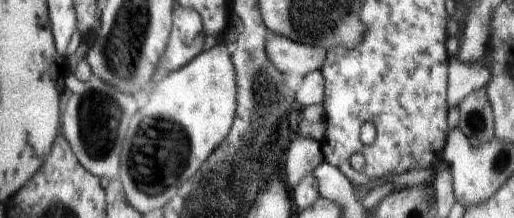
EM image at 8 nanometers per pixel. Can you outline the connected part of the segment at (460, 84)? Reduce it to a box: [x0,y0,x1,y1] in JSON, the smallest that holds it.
[446,56,490,110]

